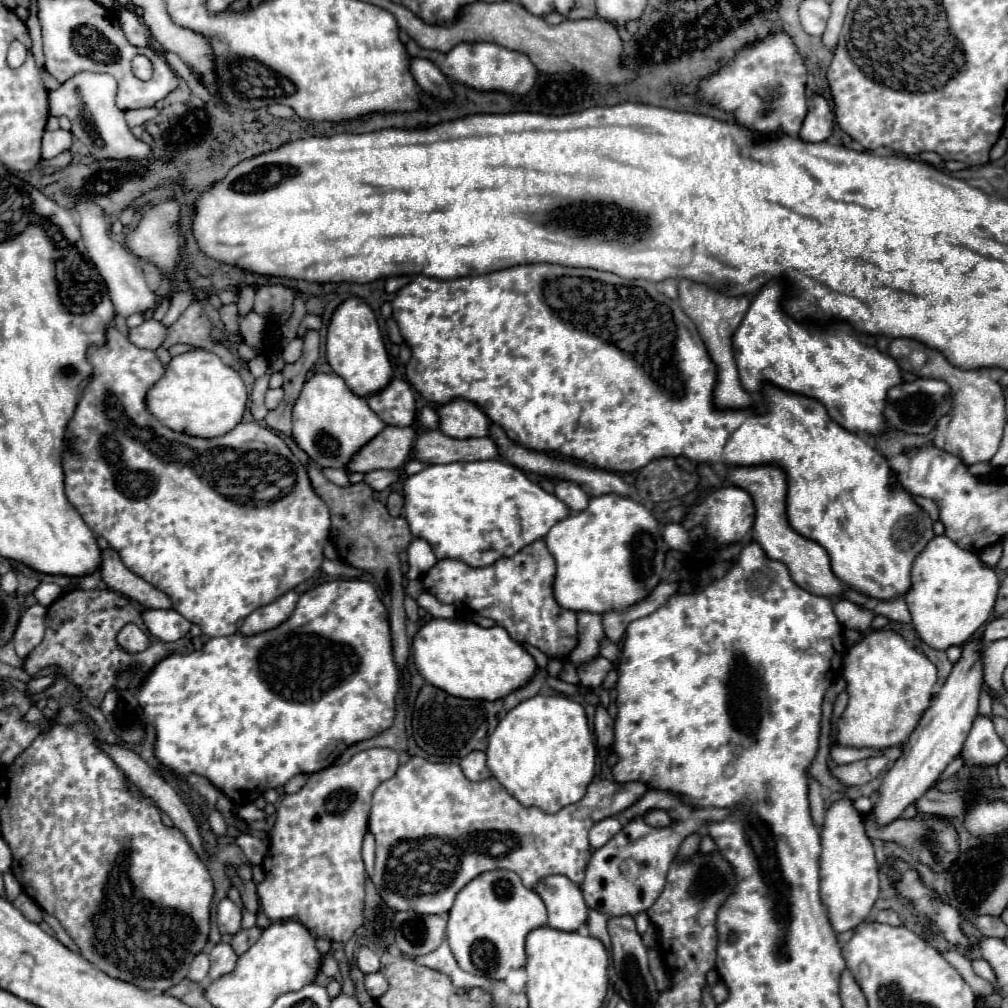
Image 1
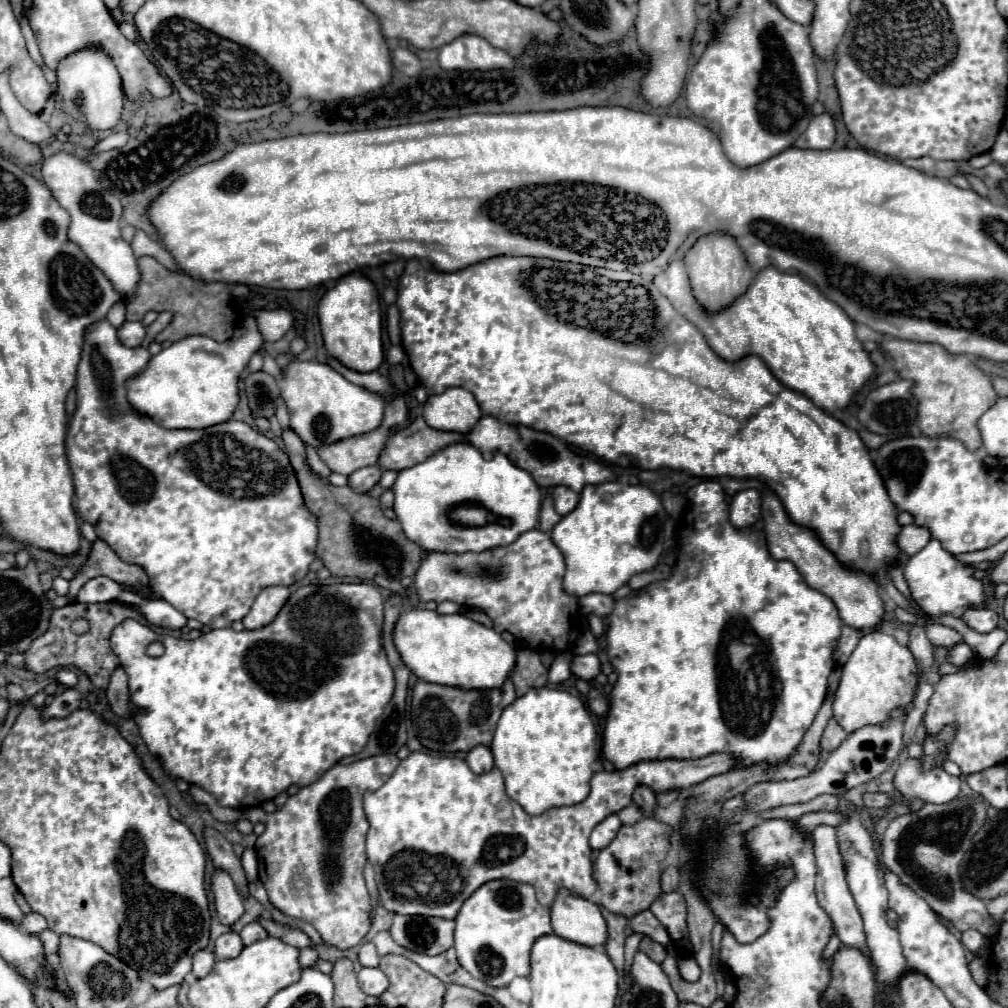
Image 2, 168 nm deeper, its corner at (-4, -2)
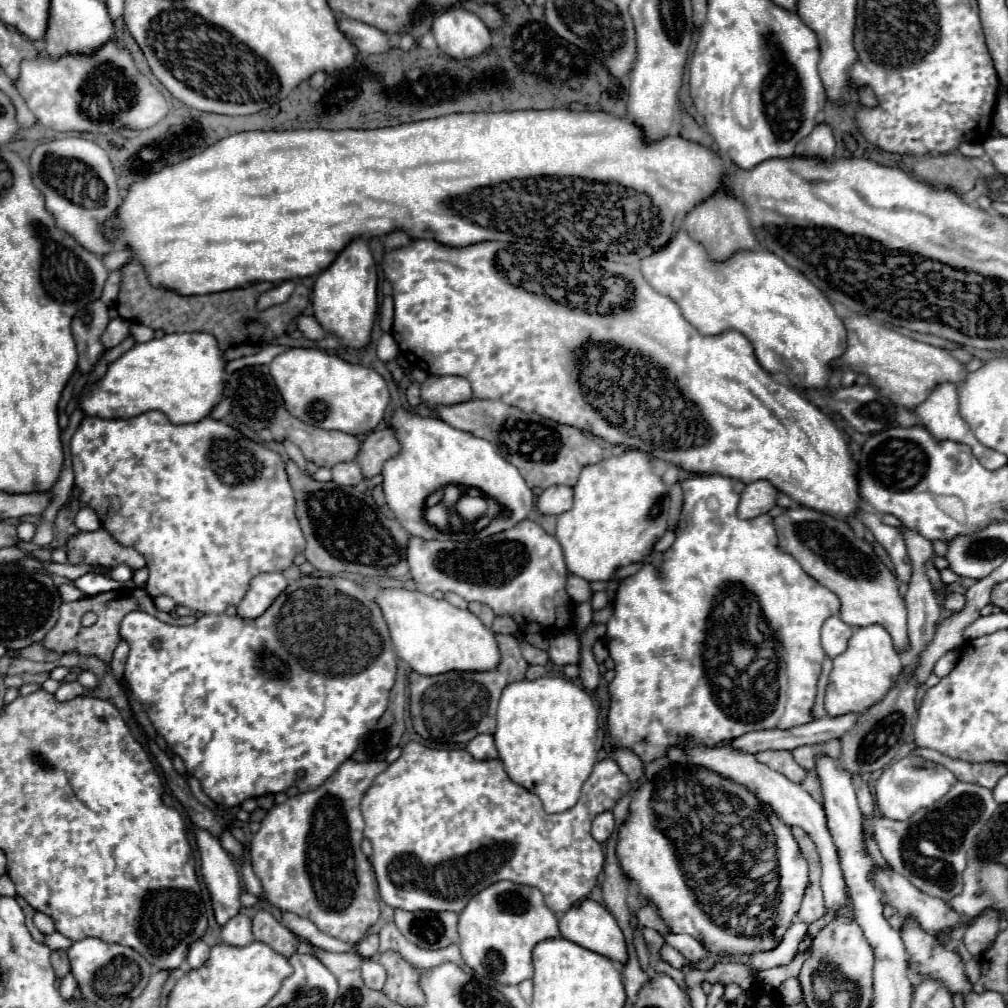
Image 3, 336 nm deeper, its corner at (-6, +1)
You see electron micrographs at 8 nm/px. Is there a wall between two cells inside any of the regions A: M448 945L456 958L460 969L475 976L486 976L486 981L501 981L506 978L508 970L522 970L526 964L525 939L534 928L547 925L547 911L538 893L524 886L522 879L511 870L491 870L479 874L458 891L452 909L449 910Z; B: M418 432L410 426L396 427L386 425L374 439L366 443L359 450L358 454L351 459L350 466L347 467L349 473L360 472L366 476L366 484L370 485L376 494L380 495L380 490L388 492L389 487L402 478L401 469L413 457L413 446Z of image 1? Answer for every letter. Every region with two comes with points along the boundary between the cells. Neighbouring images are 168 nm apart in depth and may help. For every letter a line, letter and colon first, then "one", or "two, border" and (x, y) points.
A: one
B: two, border (400, 469), (374, 469), (365, 475)

